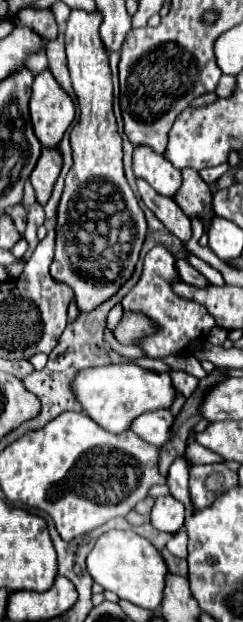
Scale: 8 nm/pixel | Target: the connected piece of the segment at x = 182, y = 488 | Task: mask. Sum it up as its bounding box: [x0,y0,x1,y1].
[168,457,196,515]

